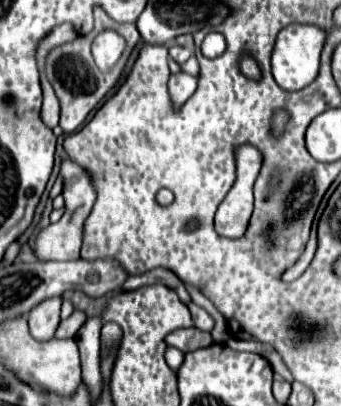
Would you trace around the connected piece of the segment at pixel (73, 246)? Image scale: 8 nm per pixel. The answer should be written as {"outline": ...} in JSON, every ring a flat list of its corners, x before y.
{"outline":[[69,158,63,160,61,164,61,178,63,178,63,200,65,200,65,212,63,218,57,224,49,224,45,230,41,230,41,234,37,236,37,256,39,260,75,260,79,258,79,250,81,250,81,226,85,222,85,218,89,216,91,208,93,208,93,200,95,200,95,192,89,180,89,174,69,162]]}

